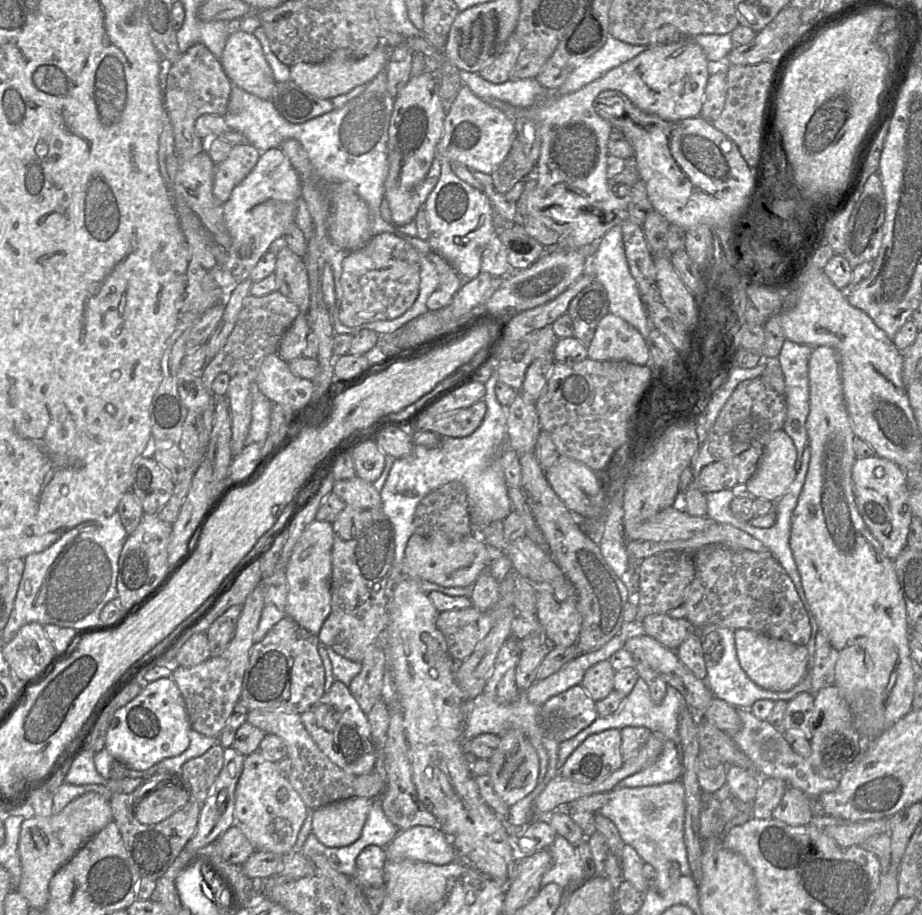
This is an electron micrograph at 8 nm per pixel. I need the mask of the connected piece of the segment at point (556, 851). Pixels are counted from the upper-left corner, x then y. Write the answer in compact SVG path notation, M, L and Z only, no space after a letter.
M557 835L548 847L552 857L552 867L544 874L541 887L555 883L565 888L572 881L585 881L582 866L573 844Z

